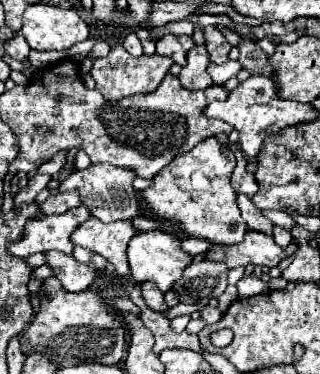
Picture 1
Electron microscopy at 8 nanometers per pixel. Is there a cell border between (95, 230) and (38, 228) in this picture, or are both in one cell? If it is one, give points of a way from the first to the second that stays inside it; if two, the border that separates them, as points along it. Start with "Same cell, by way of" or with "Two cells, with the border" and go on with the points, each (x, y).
Two cells, with the border (74, 246), (72, 246), (71, 239), (73, 231), (77, 229), (77, 227), (80, 227), (83, 223), (85, 223), (86, 220), (89, 220), (92, 216)

